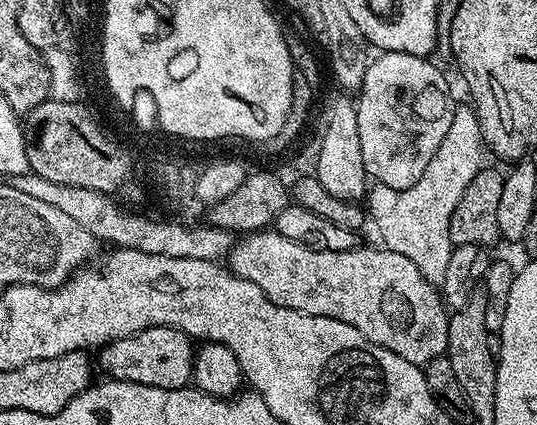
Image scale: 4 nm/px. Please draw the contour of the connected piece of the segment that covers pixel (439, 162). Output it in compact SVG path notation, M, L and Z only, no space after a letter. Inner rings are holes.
M459 103L452 114L452 123L440 141L436 154L424 174L408 190L392 190L392 186L375 183L368 192L368 216L378 227L381 247L396 254L404 254L408 262L416 265L416 270L428 278L428 282L441 286L444 273L448 271L448 258L452 258L456 245L450 241L450 223L468 182L484 167L482 161L484 141L480 122L469 103Z

